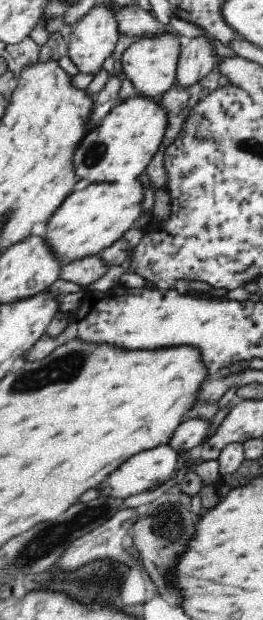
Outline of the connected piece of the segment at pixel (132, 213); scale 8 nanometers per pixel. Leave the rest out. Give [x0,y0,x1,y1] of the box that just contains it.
[42,179,143,264]

